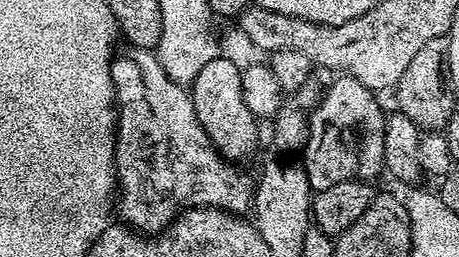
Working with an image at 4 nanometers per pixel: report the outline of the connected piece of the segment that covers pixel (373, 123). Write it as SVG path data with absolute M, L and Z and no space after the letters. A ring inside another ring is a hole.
M345 75L334 79L330 90L322 97L322 102L315 107L314 113L308 117L308 132L304 146L306 161L304 168L310 181L311 190L317 191L336 187L336 183L345 181L370 181L384 169L384 131L386 130L387 114L382 113L382 105L377 101L375 90L364 87L356 79Z

